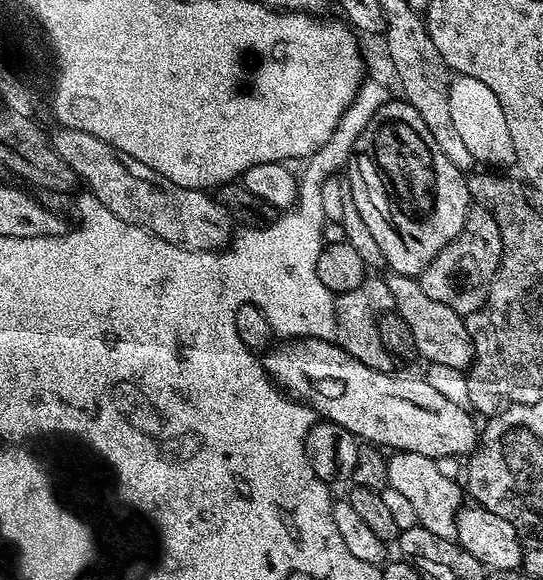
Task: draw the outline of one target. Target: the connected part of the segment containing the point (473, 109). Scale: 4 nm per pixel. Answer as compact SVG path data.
M457 75L450 83L448 112L455 127L475 163L490 168L514 164L515 150L511 134L505 121L504 110L499 98L484 82L476 78Z

